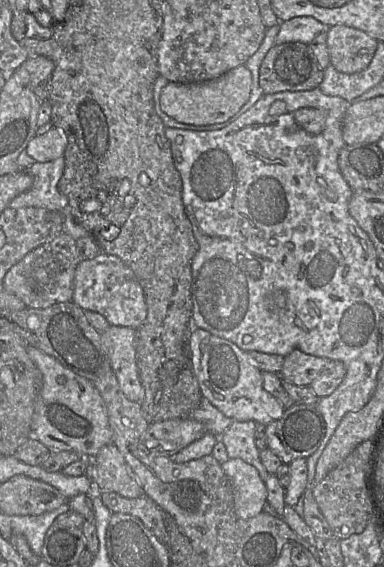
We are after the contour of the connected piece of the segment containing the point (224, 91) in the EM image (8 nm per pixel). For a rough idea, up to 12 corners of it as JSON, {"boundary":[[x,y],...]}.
{"boundary":[[250,70],[168,82],[160,107],[195,126],[227,121],[248,101]]}

